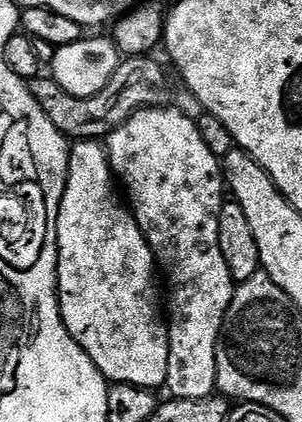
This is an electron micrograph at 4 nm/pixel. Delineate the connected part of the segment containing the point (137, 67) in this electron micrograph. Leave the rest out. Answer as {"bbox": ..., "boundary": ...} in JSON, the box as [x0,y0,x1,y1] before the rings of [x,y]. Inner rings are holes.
{"bbox":[29,57,175,140],"boundary":[[[122,57],[115,68],[115,76],[95,96],[80,98],[71,96],[52,76],[38,76],[29,82],[31,96],[43,108],[47,120],[59,128],[64,138],[70,140],[104,140],[119,124],[123,124],[135,112],[150,110],[160,106],[169,106],[174,101],[175,86],[169,83],[169,74],[156,62],[156,57]]]}

